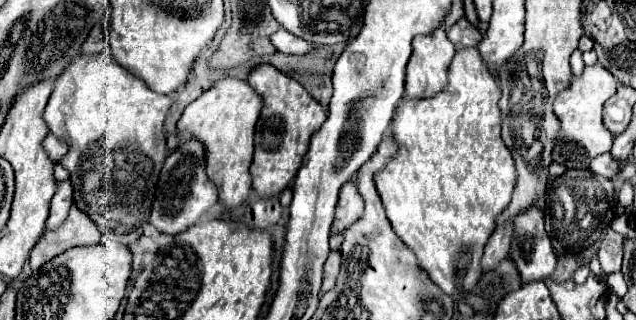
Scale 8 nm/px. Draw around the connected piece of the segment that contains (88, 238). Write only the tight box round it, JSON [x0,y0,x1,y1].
[29,205,101,269]

